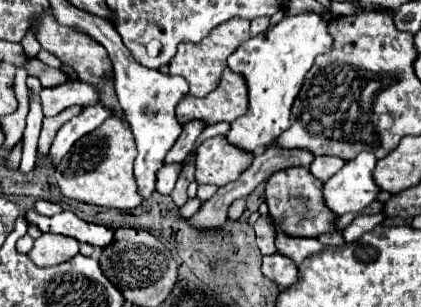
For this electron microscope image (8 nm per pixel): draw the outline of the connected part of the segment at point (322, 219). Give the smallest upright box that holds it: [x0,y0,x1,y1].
[266,168,334,238]

